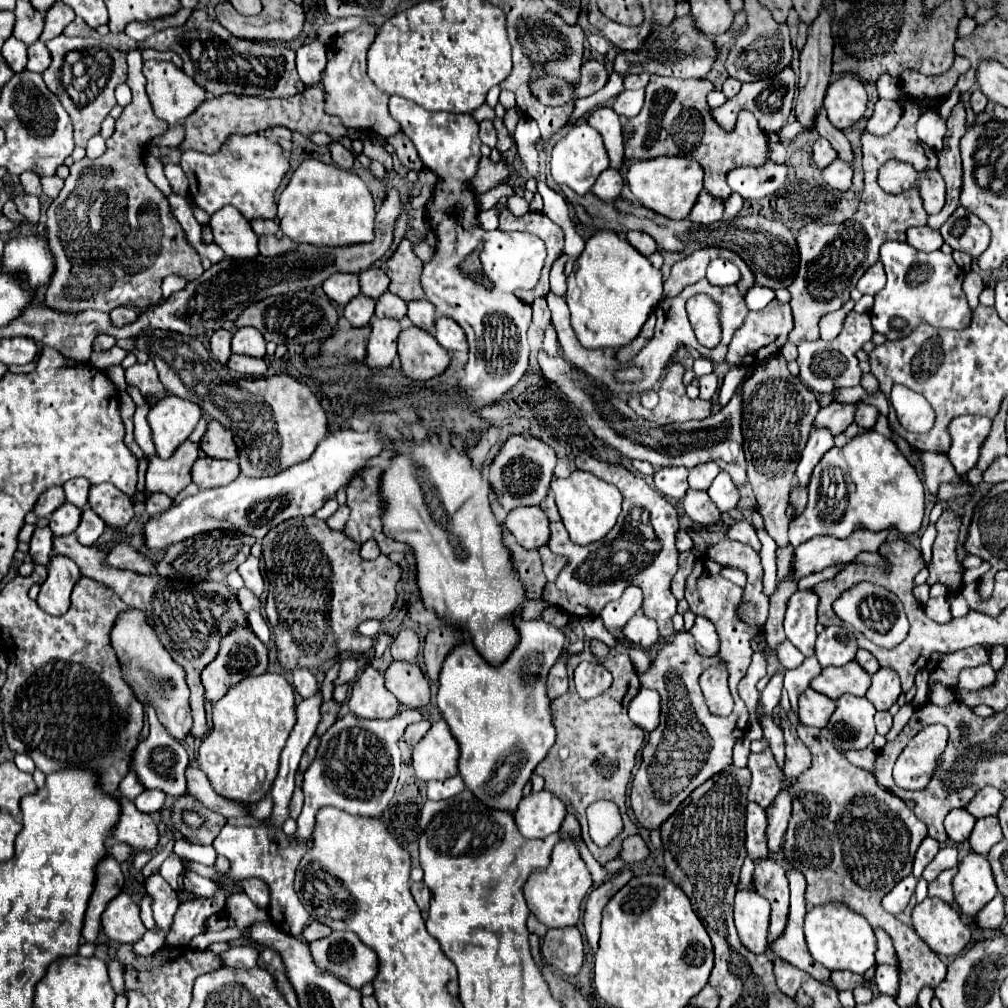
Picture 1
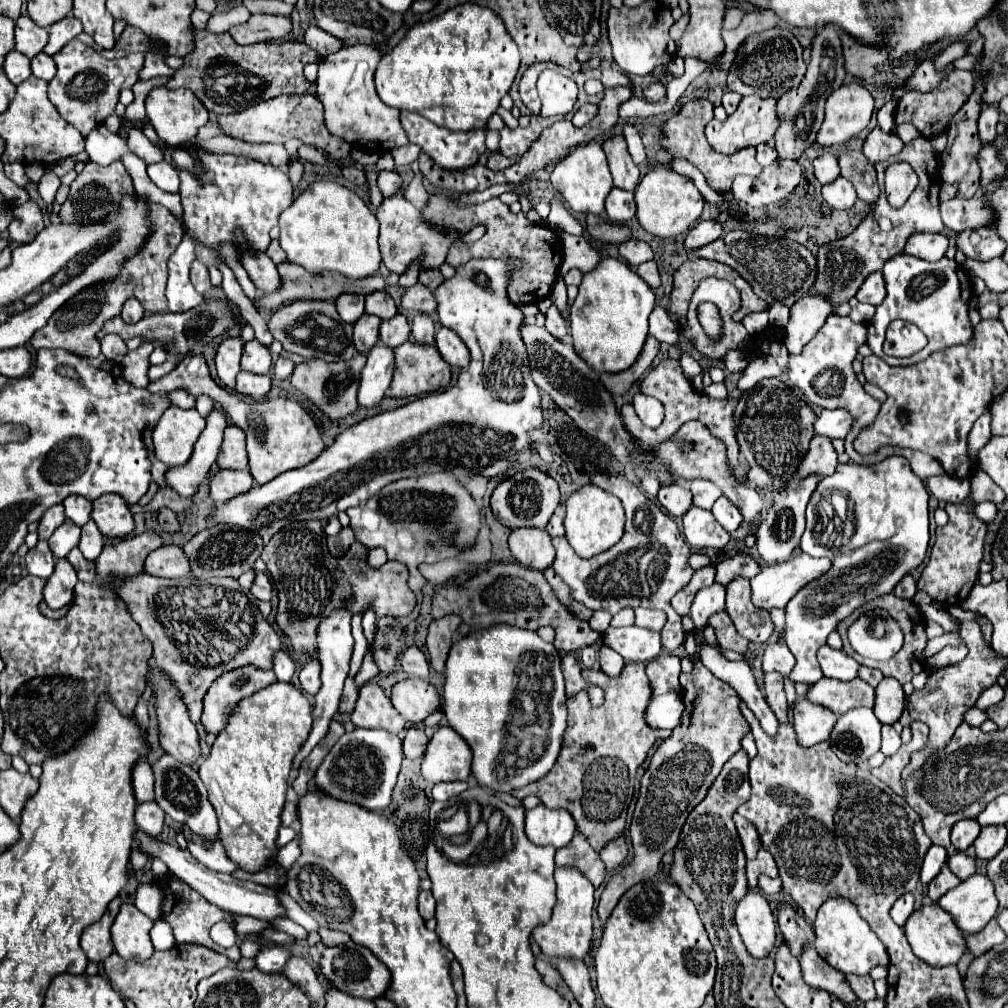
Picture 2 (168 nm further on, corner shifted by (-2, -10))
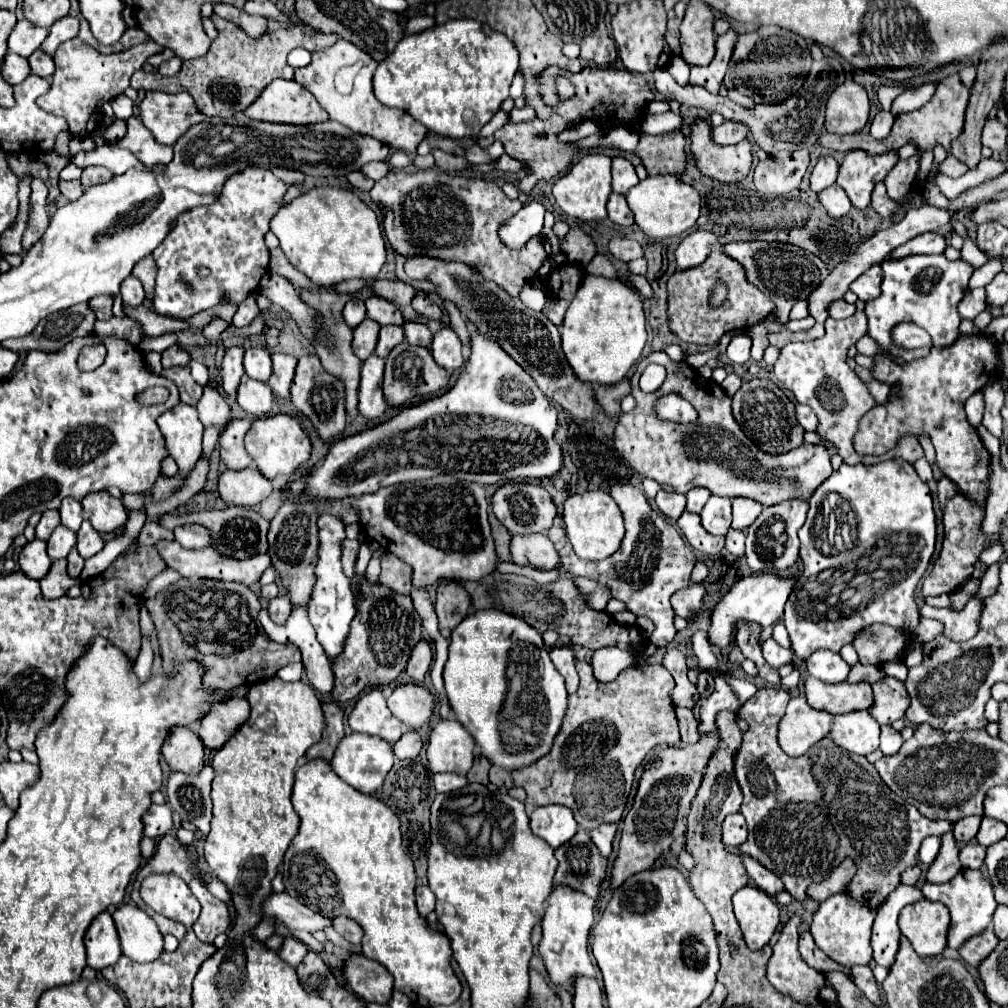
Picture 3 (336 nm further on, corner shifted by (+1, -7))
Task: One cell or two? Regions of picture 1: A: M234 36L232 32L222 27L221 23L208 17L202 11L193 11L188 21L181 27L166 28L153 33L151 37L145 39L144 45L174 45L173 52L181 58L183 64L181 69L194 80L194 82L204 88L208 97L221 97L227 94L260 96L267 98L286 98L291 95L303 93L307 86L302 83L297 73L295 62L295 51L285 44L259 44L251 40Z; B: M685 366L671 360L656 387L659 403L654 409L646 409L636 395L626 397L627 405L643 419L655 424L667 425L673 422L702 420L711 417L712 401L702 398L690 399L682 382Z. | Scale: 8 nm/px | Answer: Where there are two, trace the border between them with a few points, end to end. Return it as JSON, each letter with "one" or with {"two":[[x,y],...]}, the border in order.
{"A":"one","B":"one"}

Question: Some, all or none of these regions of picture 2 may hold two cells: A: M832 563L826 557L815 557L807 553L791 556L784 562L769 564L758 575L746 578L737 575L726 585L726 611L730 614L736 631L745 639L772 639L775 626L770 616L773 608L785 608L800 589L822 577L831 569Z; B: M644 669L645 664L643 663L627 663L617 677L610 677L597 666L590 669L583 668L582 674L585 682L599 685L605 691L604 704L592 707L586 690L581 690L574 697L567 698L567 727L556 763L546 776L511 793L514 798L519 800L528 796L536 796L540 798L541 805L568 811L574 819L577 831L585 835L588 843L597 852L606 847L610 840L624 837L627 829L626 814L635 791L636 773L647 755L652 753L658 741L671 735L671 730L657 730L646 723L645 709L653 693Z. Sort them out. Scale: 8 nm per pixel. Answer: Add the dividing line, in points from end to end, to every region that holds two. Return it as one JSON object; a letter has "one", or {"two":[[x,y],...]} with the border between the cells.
{"A":{"two":[[751,578],[749,581],[751,601],[756,606],[769,611]]},"B":"one"}

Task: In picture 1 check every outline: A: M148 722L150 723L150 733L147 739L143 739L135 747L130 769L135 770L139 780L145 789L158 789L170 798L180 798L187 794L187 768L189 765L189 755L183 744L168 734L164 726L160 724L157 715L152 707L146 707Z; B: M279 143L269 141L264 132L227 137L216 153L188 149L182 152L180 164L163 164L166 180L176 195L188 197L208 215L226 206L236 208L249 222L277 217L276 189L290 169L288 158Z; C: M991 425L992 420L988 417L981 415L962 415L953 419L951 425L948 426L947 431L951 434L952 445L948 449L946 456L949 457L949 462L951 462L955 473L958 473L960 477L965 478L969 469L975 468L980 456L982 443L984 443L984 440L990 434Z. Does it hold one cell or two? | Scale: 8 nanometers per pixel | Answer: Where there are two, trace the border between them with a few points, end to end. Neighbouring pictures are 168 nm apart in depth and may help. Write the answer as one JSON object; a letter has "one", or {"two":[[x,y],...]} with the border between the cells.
{"A":"one","B":{"two":[[179,164],[188,181],[188,196]]},"C":"one"}

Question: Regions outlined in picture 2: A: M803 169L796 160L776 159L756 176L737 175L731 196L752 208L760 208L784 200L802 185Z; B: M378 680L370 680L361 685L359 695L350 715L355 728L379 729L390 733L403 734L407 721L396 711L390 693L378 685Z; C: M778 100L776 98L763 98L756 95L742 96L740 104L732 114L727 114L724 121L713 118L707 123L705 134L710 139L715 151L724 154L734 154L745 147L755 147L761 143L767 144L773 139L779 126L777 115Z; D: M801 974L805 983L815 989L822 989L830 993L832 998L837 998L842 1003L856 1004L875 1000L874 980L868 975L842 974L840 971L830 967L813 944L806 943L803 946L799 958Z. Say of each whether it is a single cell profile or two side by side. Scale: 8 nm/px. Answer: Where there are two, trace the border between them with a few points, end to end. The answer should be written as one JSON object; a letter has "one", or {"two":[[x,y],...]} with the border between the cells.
{"A":"one","B":"one","C":"one","D":{"two":[[845,974],[845,981],[855,995],[857,1002]]}}

